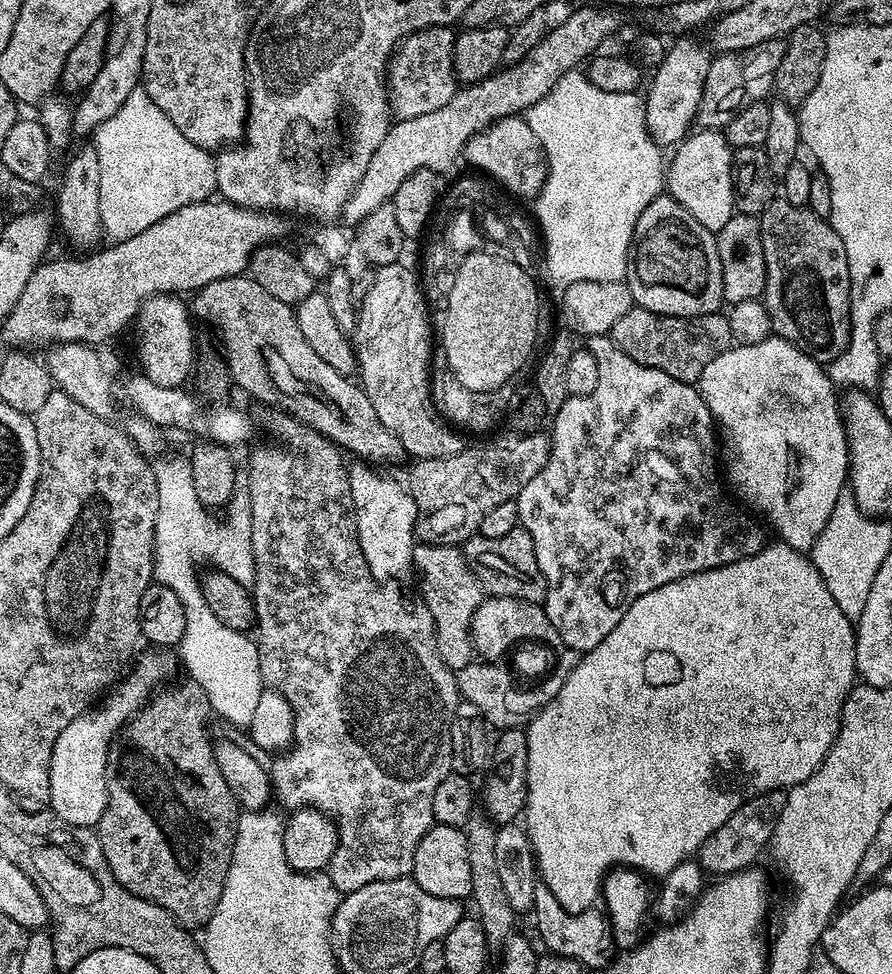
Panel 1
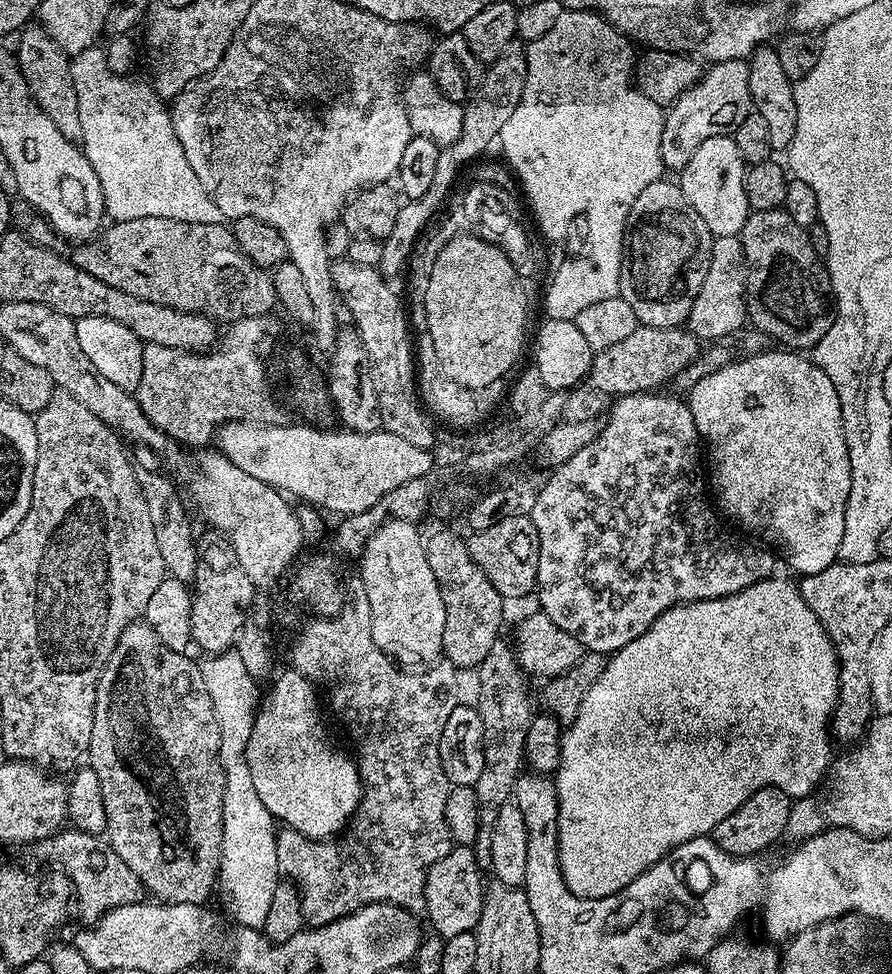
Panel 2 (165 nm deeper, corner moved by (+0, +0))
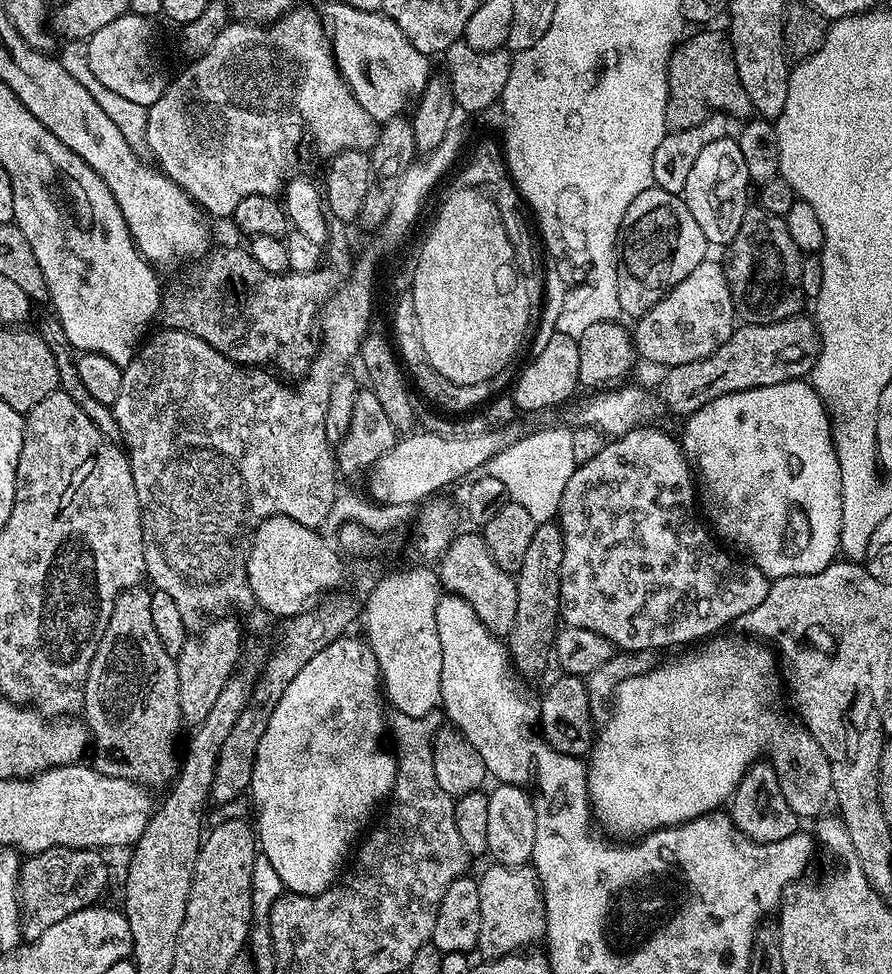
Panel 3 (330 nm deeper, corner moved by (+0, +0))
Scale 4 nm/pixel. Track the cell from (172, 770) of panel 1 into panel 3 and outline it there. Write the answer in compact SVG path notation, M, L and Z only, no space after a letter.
M128 588L114 602L110 622L102 634L94 662L90 662L90 674L84 687L82 719L88 725L94 752L96 748L94 767L97 772L114 778L135 780L138 784L157 790L163 784L171 785L178 775L176 739L180 736L180 728L182 729L182 717L178 702L176 657L166 654L166 646L162 646L158 630L154 630L150 615L152 592L145 588Z

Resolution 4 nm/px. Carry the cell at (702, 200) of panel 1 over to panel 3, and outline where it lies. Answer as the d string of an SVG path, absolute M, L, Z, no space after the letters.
M731 135L718 142L710 142L710 146L706 146L702 154L698 154L694 166L690 166L682 195L690 214L694 214L694 222L698 222L702 234L706 234L709 245L727 246L734 234L738 234L742 218L750 207L748 188L750 189L750 181L746 162L742 158L742 150L738 150Z

